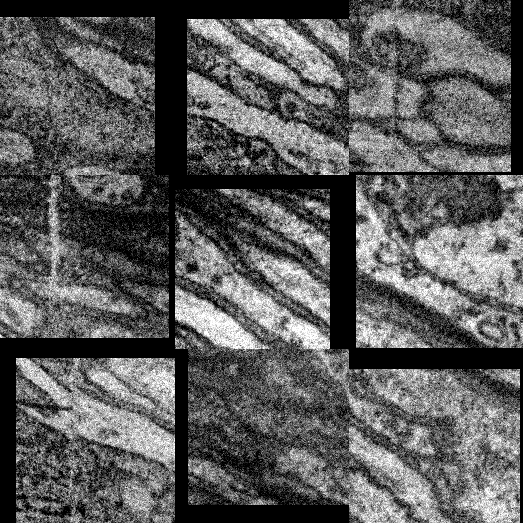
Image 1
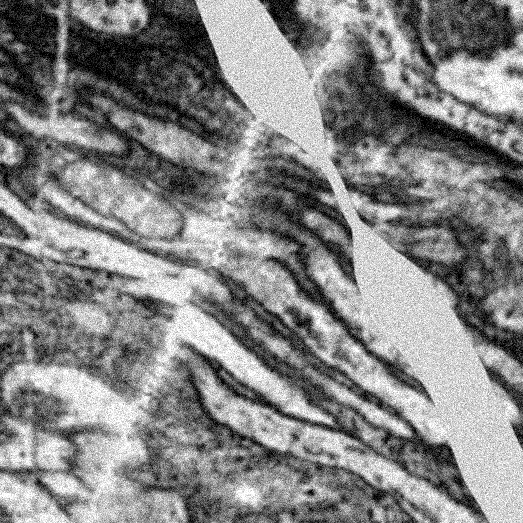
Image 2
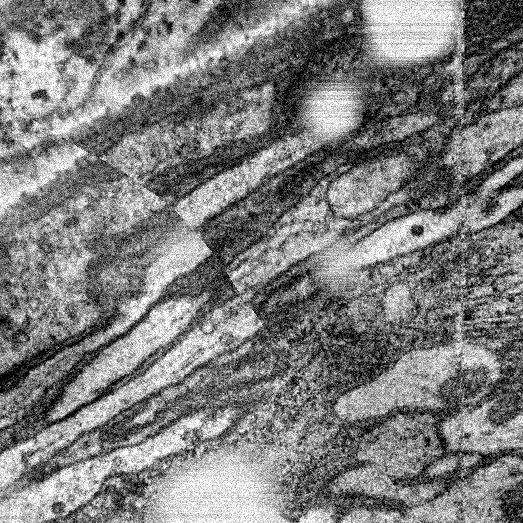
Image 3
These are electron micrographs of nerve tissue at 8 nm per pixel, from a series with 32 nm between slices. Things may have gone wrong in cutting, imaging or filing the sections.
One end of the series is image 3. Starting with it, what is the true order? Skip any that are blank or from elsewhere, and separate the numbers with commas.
3, 1, 2

